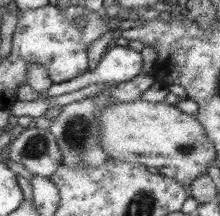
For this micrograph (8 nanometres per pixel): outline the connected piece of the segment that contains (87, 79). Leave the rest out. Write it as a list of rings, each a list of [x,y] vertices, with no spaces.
[[[115,41],[103,54],[98,67],[94,71],[85,72],[70,81],[53,83],[42,96],[56,97],[73,93],[91,85],[118,84],[136,78],[142,71],[141,53],[129,48],[122,41]]]

